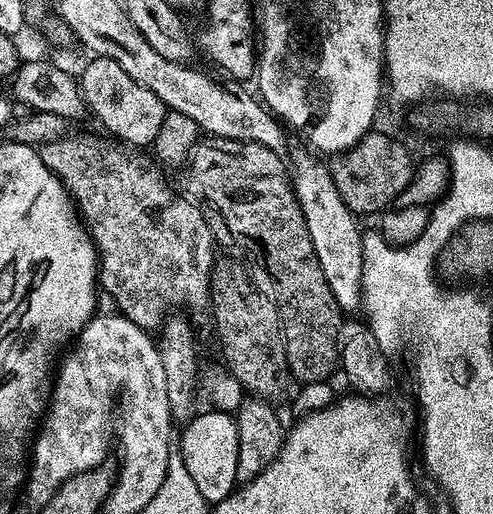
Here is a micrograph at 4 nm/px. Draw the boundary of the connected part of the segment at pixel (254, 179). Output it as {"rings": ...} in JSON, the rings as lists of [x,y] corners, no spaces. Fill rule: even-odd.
{"rings":[[[203,139],[200,140],[195,146],[192,147],[192,151],[187,158],[187,166],[189,165],[189,171],[187,173],[189,177],[189,189],[193,193],[197,193],[204,197],[207,204],[211,205],[215,211],[224,232],[231,238],[239,239],[241,241],[259,241],[261,247],[259,249],[259,263],[261,267],[257,267],[251,271],[252,282],[258,288],[263,295],[269,297],[272,304],[277,309],[277,317],[280,321],[281,335],[283,339],[286,370],[288,374],[299,380],[300,384],[309,384],[313,382],[319,382],[328,380],[333,369],[337,369],[340,360],[340,348],[339,344],[341,338],[339,336],[339,326],[341,324],[341,310],[338,304],[335,302],[334,297],[329,289],[329,285],[326,284],[325,277],[322,275],[321,265],[318,264],[317,255],[314,253],[313,243],[310,241],[309,229],[306,228],[305,217],[302,210],[299,208],[299,203],[295,198],[295,192],[292,190],[292,182],[288,179],[287,173],[285,175],[285,169],[281,165],[282,156],[275,153],[267,147],[263,147],[257,143],[238,143],[237,141],[231,141],[229,139]],[[227,207],[231,207],[231,211],[235,211],[235,223],[231,223],[231,219],[227,219],[227,215],[231,215],[231,211],[227,211]]]}

